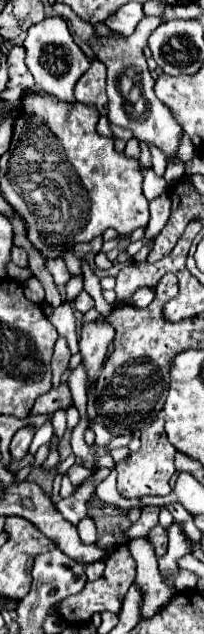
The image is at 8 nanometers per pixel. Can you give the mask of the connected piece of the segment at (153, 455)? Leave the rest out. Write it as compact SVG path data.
M156 419L150 427L142 429L142 447L136 453L130 453L128 461L116 465L118 471L118 493L126 499L144 497L144 495L168 495L170 493L170 477L176 473L174 469L174 453L176 449L170 445L164 433L164 419Z

